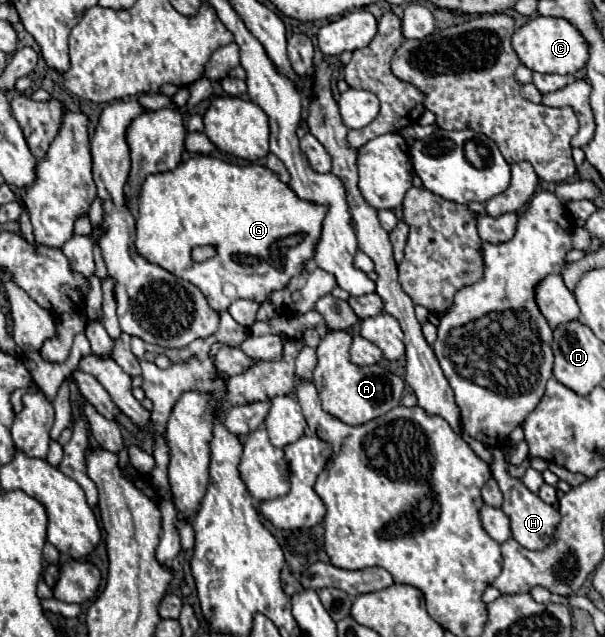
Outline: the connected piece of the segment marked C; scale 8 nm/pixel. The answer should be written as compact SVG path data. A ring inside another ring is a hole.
M536 17L528 19L514 37L512 45L520 57L520 61L538 73L558 73L558 75L574 75L580 71L588 61L588 43L584 35L566 19L560 17Z

